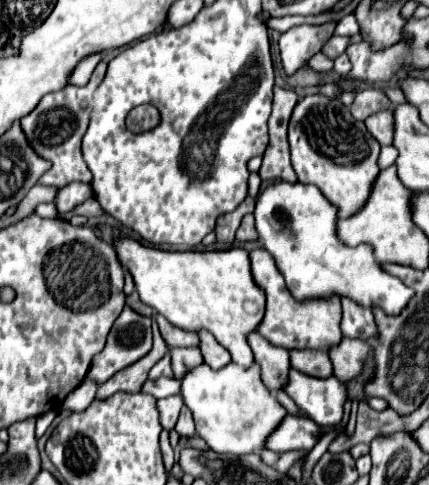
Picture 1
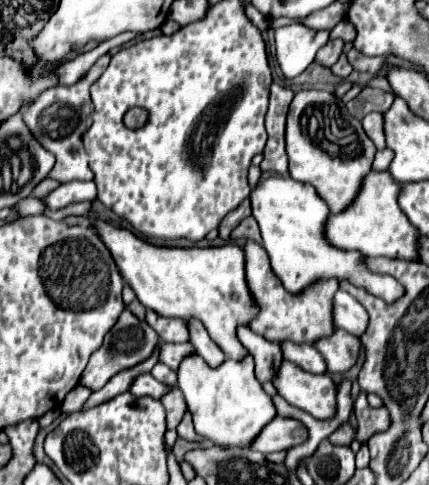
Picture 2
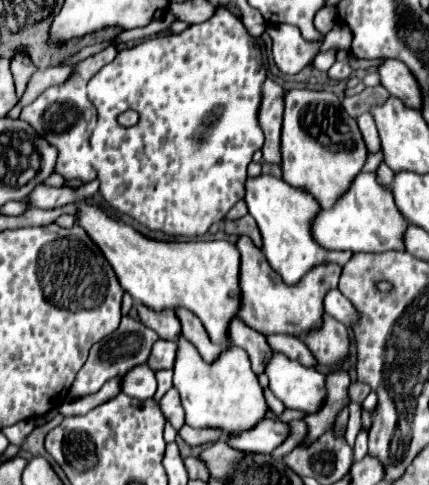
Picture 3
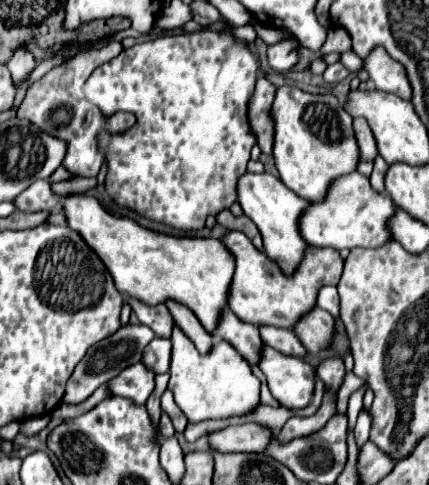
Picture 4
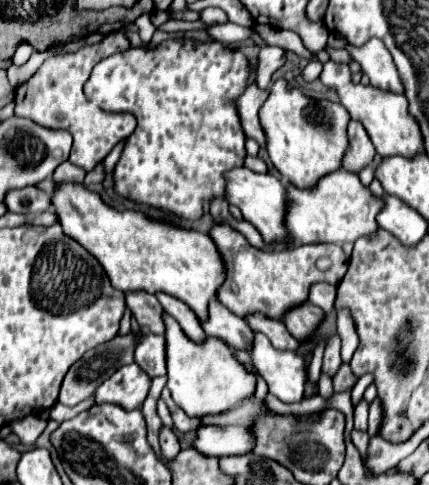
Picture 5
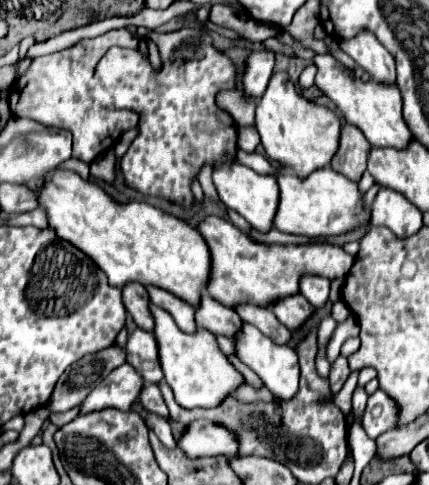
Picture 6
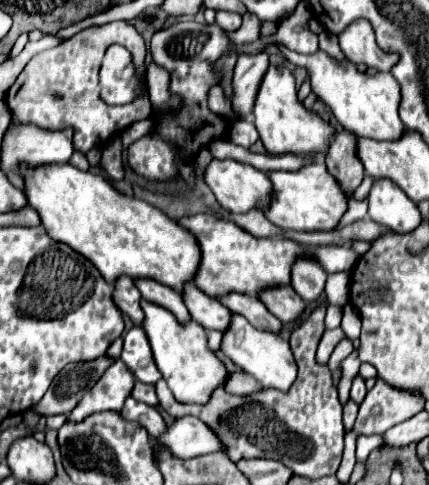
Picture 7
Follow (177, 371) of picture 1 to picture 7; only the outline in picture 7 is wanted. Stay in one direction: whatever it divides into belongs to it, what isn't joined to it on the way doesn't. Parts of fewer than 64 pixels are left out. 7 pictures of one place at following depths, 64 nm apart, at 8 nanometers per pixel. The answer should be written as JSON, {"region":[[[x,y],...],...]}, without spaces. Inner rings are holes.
{"region":[[[134,326],[124,336],[124,350],[120,354],[120,360],[134,372],[134,376],[140,382],[156,384],[162,378],[160,370],[154,364],[154,356],[152,356],[152,348],[150,348],[148,336],[138,326]]]}

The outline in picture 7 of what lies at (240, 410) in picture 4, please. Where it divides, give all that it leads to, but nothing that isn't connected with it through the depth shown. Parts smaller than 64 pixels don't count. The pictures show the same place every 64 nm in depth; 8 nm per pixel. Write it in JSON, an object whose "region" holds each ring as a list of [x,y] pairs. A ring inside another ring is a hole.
{"region":[[[142,300],[142,308],[146,314],[142,328],[150,340],[156,366],[162,372],[164,380],[168,382],[174,398],[182,404],[208,404],[212,392],[216,388],[224,388],[230,372],[208,348],[206,330],[194,320],[188,322],[186,326],[180,326],[178,320],[172,316],[172,312],[160,308],[158,304],[148,304],[146,300]]]}

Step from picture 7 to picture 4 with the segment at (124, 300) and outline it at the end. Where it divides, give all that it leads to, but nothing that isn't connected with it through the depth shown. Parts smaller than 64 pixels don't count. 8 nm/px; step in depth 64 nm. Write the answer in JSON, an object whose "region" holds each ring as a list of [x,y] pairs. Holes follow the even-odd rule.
{"region":[[[130,298],[128,302],[130,302],[132,310],[136,312],[140,324],[146,324],[148,328],[152,328],[154,334],[160,338],[172,336],[172,328],[176,322],[164,304],[158,304],[158,308],[148,308],[146,304],[140,304],[140,300]]]}

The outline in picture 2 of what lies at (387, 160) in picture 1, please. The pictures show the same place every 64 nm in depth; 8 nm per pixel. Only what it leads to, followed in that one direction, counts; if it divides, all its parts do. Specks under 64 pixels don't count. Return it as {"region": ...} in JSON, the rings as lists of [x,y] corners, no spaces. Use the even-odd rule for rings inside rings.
{"region":[[[390,148],[380,150],[380,152],[376,152],[376,158],[374,158],[372,168],[374,168],[374,170],[388,170],[388,166],[390,166],[392,158],[394,158],[394,152],[392,152]]]}

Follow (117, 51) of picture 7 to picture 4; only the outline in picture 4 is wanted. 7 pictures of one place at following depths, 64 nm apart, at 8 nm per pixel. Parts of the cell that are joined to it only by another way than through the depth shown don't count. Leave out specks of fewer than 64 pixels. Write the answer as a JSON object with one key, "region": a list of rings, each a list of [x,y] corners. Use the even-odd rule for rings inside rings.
{"region":[[[222,18],[198,32],[166,34],[122,50],[114,60],[92,72],[86,82],[86,98],[102,110],[104,118],[120,110],[136,114],[132,128],[118,134],[102,130],[96,138],[96,148],[108,166],[104,180],[106,192],[122,208],[168,228],[198,232],[210,216],[216,218],[236,202],[238,178],[246,172],[250,150],[258,144],[248,118],[248,106],[258,78],[258,60],[250,52],[248,42],[232,34],[232,28]]]}

